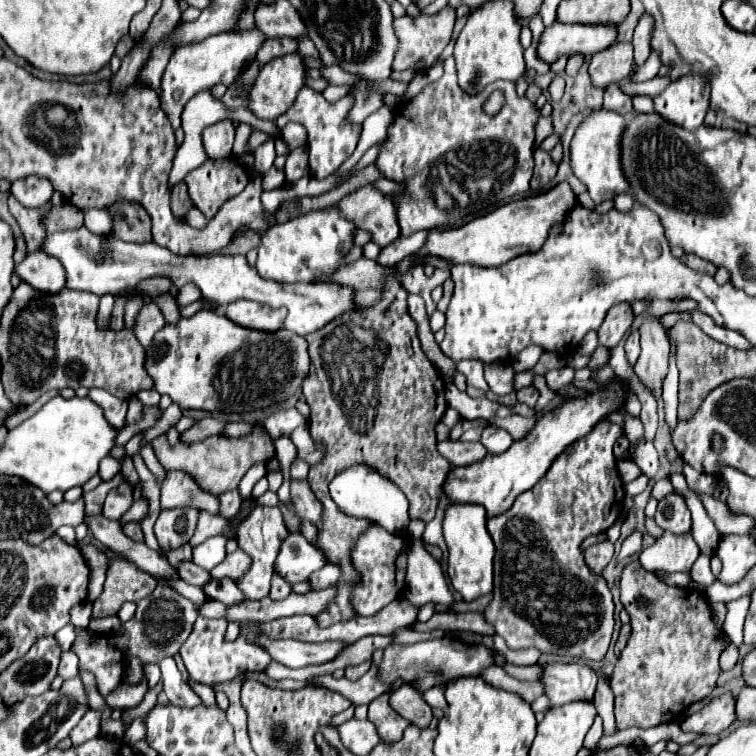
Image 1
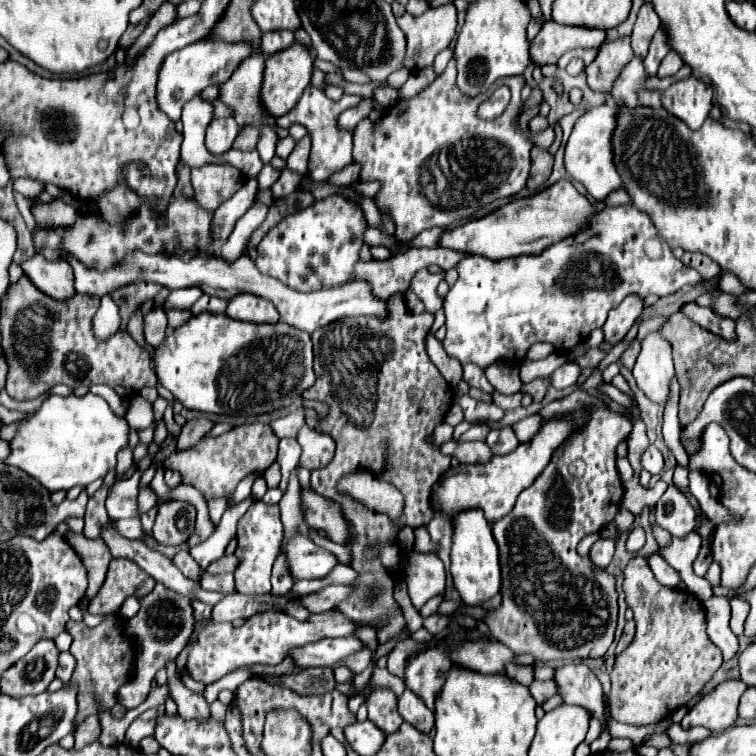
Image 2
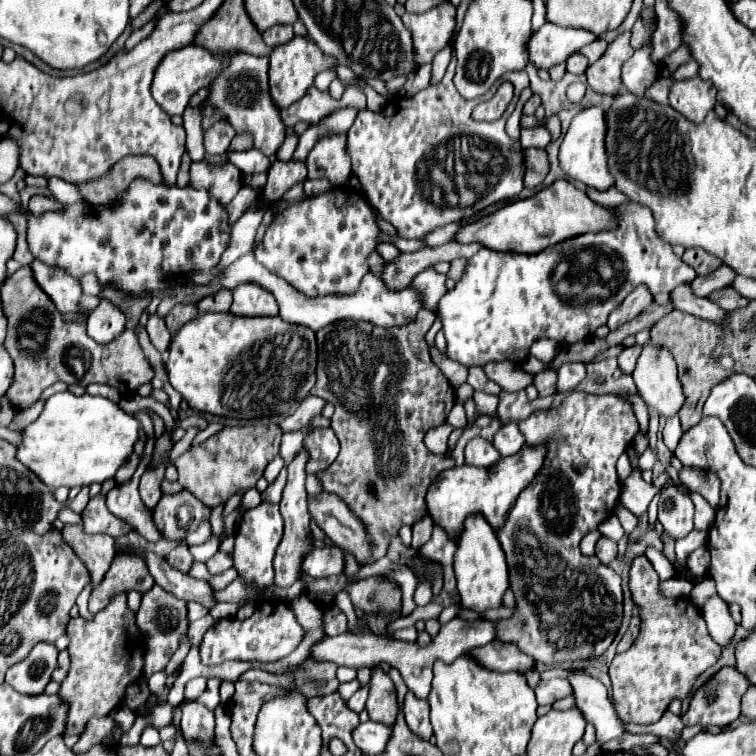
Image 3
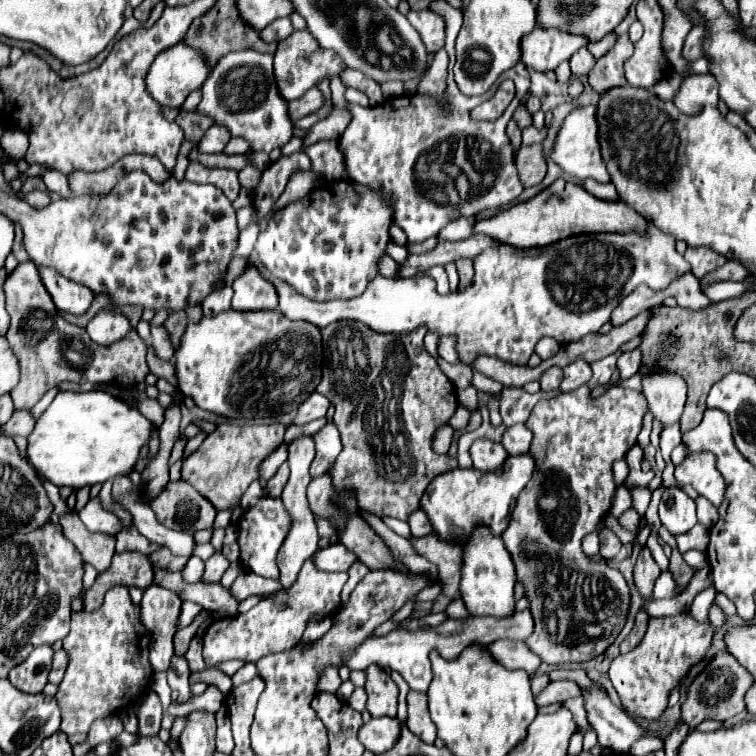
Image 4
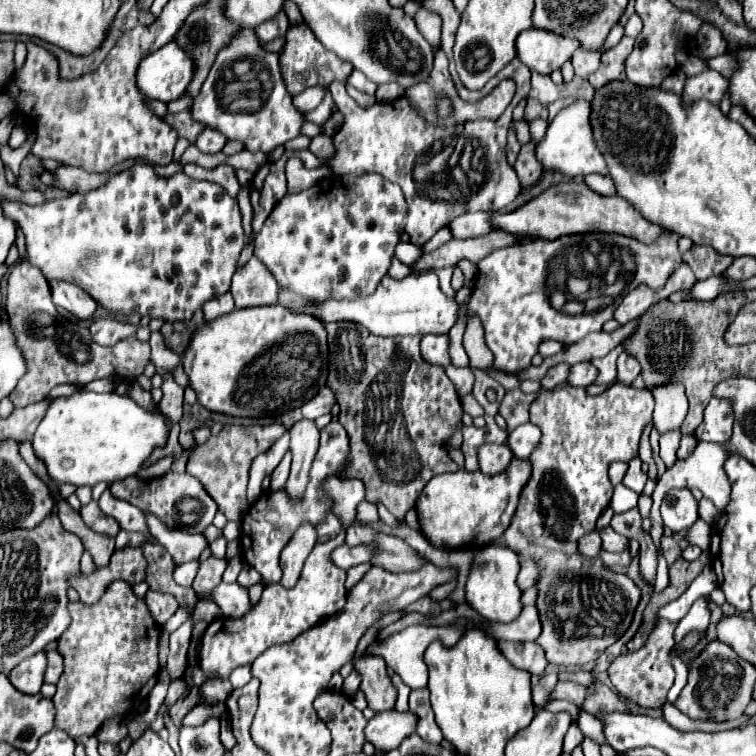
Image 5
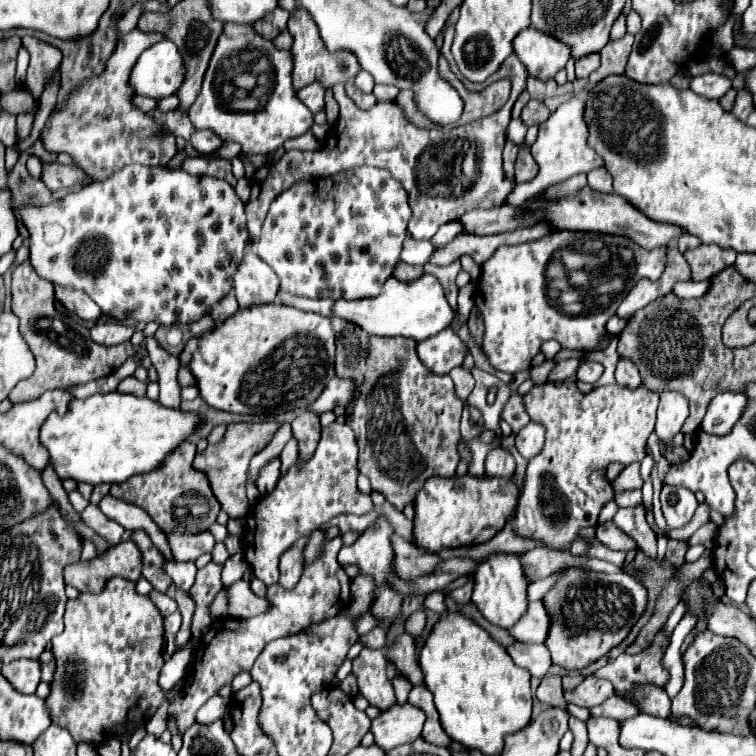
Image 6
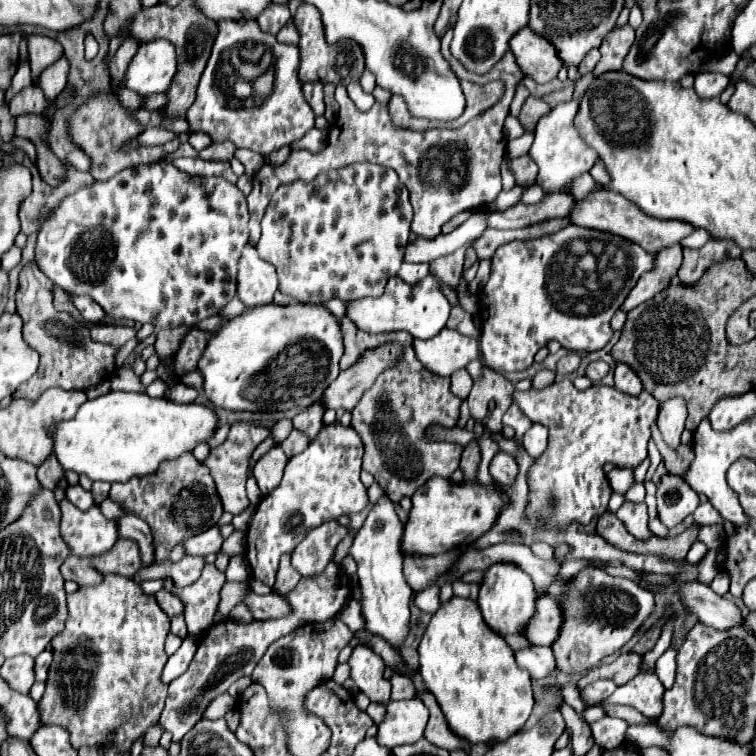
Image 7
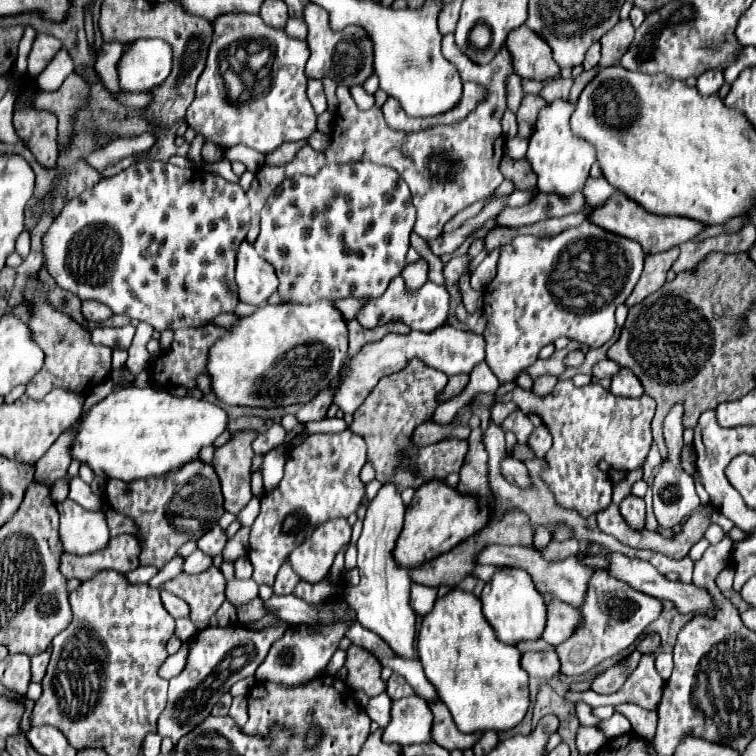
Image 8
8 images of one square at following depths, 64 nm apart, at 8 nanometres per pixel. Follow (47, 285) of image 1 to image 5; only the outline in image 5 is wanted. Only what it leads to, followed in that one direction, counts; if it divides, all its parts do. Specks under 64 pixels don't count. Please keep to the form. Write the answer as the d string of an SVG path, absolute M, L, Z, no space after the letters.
M50 280L50 288L52 288L52 298L56 306L62 306L64 310L72 312L76 318L92 318L98 304L92 300L92 296L88 296L88 292L84 292L82 288L76 288L76 284L68 284L62 280Z

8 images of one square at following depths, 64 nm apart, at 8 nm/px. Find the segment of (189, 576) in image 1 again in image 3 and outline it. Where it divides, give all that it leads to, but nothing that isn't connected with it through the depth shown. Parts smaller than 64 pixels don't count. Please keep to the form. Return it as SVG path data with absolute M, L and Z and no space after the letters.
M178 546L171 550L166 556L166 562L169 561L171 565L179 565L179 570L183 573L187 573L192 564L194 563L194 558L190 554L187 546Z

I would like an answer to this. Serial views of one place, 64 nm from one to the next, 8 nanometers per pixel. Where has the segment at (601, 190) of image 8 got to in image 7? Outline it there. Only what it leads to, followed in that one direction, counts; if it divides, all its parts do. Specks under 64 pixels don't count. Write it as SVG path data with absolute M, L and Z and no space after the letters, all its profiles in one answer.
M590 174L580 176L580 180L576 180L576 184L570 188L570 192L576 196L576 200L586 200L592 192L598 192L598 190L604 190L604 186L598 186Z

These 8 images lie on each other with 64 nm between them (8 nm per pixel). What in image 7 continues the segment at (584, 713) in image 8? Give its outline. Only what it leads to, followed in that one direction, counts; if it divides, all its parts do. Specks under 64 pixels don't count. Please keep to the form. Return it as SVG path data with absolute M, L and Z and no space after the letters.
M566 683L562 688L562 696L564 702L566 702L566 704L570 704L570 706L576 710L576 714L578 714L578 716L584 720L584 712L586 712L586 706L584 706L584 702L580 702L577 683Z

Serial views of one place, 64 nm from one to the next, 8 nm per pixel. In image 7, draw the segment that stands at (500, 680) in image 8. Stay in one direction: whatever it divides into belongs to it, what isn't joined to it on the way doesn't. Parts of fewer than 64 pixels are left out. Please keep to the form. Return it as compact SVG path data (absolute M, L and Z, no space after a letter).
M452 596L430 618L418 646L420 674L442 706L446 720L470 744L506 740L518 732L532 712L530 676L518 668L514 650L484 622L480 608L470 598Z

